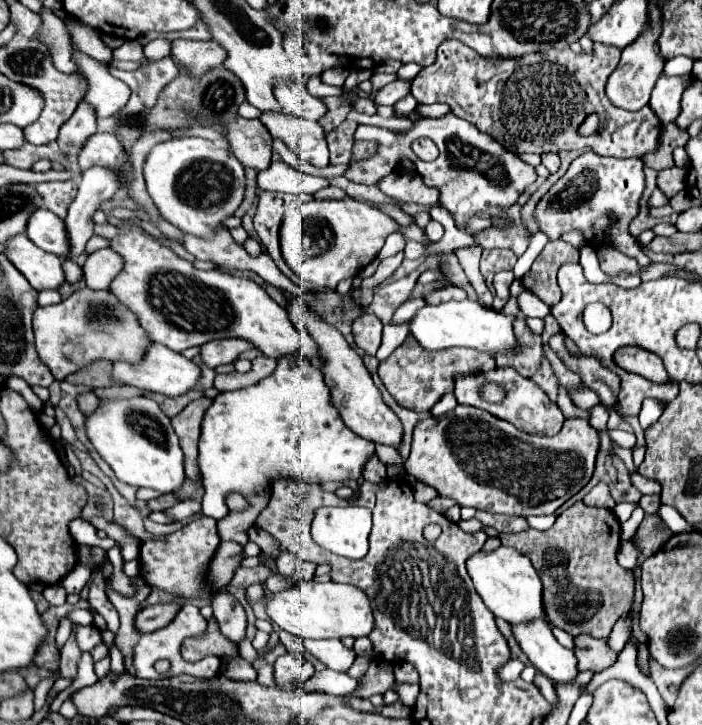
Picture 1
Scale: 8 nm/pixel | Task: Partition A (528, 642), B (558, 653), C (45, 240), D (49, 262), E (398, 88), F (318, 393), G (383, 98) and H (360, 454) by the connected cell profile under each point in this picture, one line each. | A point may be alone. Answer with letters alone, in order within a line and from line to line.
A B
C
D
E G
F H

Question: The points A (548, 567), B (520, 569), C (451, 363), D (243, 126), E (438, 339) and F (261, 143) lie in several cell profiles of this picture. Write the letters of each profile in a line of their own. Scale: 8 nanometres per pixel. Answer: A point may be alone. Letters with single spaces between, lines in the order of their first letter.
A
B
C
D F
E

